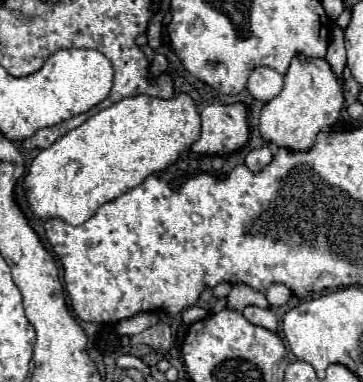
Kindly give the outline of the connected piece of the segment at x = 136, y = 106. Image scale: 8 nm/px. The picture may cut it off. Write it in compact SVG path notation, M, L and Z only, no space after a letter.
M180 93L172 99L158 99L148 95L128 97L112 107L92 115L80 127L72 129L48 149L40 151L32 161L28 175L24 177L24 189L28 205L38 219L58 217L70 225L82 225L88 221L98 207L124 195L126 191L140 185L148 175L160 173L170 167L182 151L186 151L200 137L200 115L196 103L190 95Z

